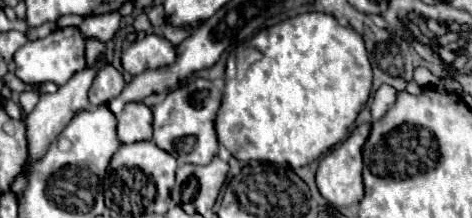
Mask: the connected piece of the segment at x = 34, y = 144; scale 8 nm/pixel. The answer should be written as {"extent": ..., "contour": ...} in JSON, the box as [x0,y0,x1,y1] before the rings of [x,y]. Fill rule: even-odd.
{"extent":[25,63,101,161],"contour":[[[97,63],[97,65],[91,67],[91,69],[83,69],[83,71],[75,73],[65,85],[61,85],[57,93],[53,93],[53,95],[43,93],[43,95],[39,97],[37,107],[25,117],[27,141],[29,141],[29,157],[31,157],[33,161],[37,161],[39,157],[43,157],[43,153],[45,153],[47,147],[49,147],[49,143],[63,131],[63,127],[73,119],[75,113],[79,113],[79,111],[91,107],[89,101],[87,101],[87,91],[89,91],[91,81],[93,81],[93,77],[97,75],[99,67],[101,67],[101,63]]]}

